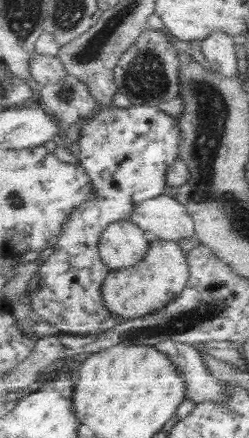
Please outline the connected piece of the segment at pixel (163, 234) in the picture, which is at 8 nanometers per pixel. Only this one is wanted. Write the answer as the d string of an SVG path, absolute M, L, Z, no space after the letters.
M167 193L134 206L129 221L165 241L181 242L196 236L196 223L190 212Z

